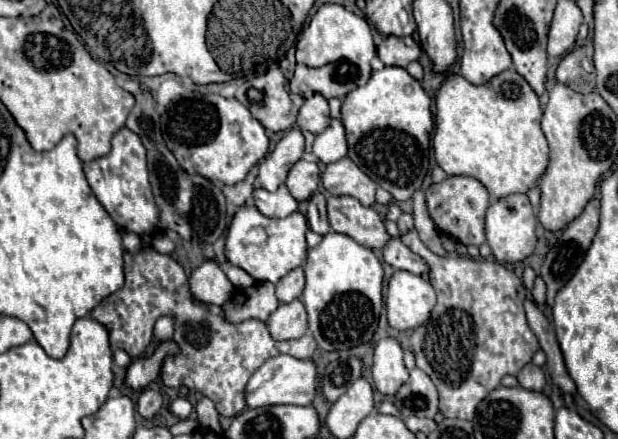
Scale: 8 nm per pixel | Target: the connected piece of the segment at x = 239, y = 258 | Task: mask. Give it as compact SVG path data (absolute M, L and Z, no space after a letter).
M243 205L237 209L237 213L229 223L225 257L229 259L229 263L247 271L255 281L277 283L289 271L305 263L305 253L307 253L305 231L307 231L307 219L299 211L283 219L269 219L255 205Z

